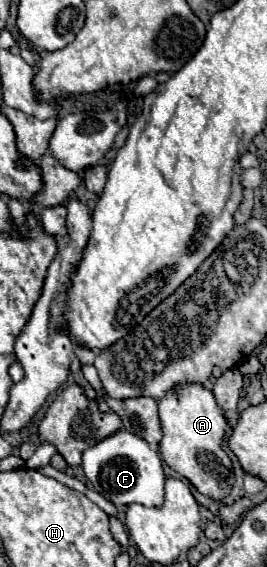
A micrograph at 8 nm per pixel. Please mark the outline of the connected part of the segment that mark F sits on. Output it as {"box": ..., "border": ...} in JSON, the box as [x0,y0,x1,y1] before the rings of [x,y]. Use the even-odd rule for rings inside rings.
{"box":[82,429,164,507],"border":[[[118,429],[114,435],[102,439],[100,443],[88,447],[82,453],[82,469],[94,489],[110,499],[114,505],[128,505],[128,503],[142,503],[146,507],[158,507],[164,499],[164,471],[158,451],[150,447],[148,441],[142,437]]]}

